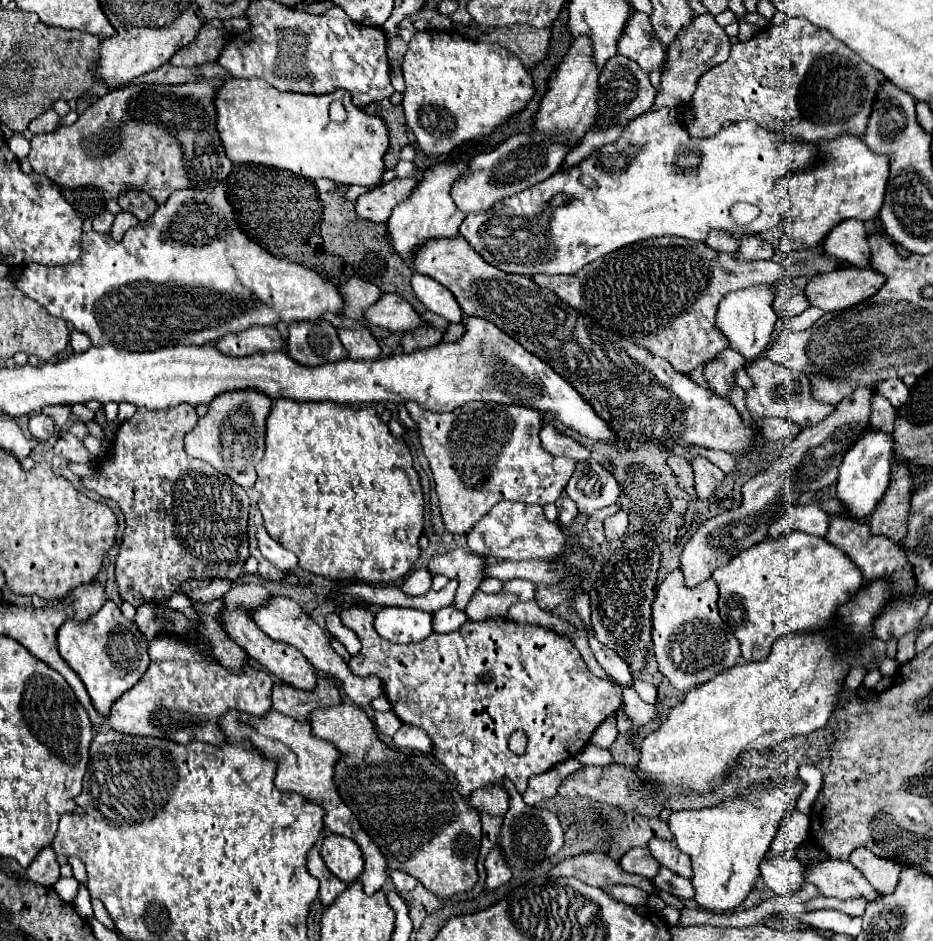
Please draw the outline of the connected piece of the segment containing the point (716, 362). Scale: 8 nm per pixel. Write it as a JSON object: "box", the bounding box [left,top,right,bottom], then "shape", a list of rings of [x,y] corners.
{"box":[704,348,744,398],"shape":[[[731,348],[716,354],[714,360],[704,364],[704,378],[712,392],[722,398],[728,398],[728,392],[736,384],[736,370],[744,368],[744,357]]]}

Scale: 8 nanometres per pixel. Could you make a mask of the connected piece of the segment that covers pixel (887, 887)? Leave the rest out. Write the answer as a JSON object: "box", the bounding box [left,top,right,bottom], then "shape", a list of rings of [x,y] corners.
{"box":[850,848,902,894],"shape":[[[856,848],[850,854],[850,862],[864,874],[878,894],[888,894],[898,886],[898,876],[902,870],[900,862],[876,856],[868,848]]]}

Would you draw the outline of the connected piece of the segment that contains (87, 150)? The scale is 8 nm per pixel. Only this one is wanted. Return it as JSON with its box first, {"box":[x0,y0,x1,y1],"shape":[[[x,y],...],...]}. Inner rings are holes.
{"box":[28,82,232,206],"shape":[[[194,82],[194,84],[126,84],[118,90],[106,92],[98,98],[72,126],[58,128],[50,134],[38,134],[32,138],[28,162],[36,174],[48,176],[56,186],[80,188],[94,186],[114,194],[136,190],[146,192],[160,206],[168,200],[174,190],[198,188],[210,190],[228,178],[232,162],[224,152],[224,144],[216,130],[216,106],[214,96],[222,86],[216,82]],[[192,136],[192,178],[186,172],[184,150],[180,140]]]}

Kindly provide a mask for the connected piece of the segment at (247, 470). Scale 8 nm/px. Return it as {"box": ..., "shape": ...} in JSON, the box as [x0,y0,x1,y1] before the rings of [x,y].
{"box":[184,392,272,488],"shape":[[[226,392],[208,404],[208,414],[198,420],[198,426],[184,438],[186,452],[192,458],[212,464],[218,472],[232,478],[242,488],[250,488],[256,482],[254,466],[264,454],[266,416],[272,400],[260,392]]]}

